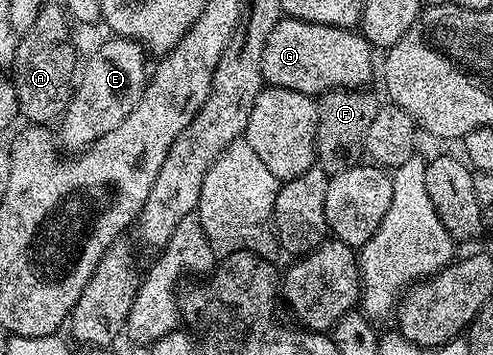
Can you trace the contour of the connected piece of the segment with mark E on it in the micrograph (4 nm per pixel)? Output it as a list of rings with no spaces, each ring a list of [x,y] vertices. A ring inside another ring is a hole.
[[[111,36],[108,39],[108,42],[101,43],[88,56],[87,63],[84,66],[82,63],[77,74],[77,81],[73,86],[71,102],[58,123],[58,126],[60,125],[59,130],[57,129],[58,137],[61,139],[62,145],[64,142],[71,149],[68,151],[82,152],[101,136],[105,136],[105,132],[113,132],[113,128],[117,128],[117,124],[121,124],[121,120],[125,120],[125,116],[129,116],[129,112],[133,112],[133,108],[137,108],[137,104],[147,87],[149,77],[147,58],[149,59],[149,54],[145,47],[139,42],[131,42],[127,38],[118,36]]]

